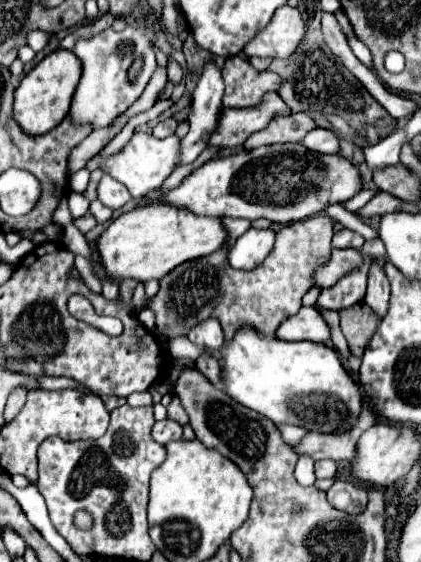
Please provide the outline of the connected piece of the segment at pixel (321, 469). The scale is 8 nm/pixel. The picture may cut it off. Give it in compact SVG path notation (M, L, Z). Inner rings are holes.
M319 460L319 462L315 462L317 478L333 478L335 470L337 470L337 466L335 466L333 460Z

